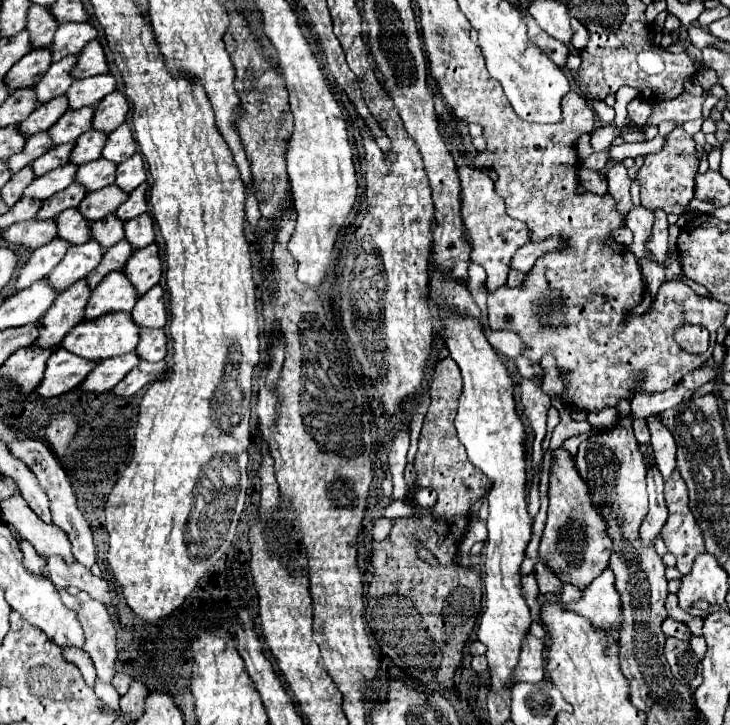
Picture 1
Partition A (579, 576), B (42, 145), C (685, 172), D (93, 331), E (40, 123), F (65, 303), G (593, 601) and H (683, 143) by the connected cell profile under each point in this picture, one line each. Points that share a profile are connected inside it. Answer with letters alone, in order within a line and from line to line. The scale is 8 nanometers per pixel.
A
B
C H
D
E
F
G

